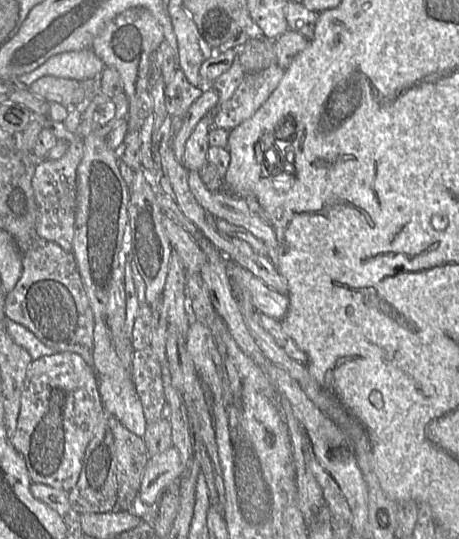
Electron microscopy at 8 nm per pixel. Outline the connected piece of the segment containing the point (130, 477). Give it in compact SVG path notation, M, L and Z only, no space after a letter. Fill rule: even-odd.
M115 417L109 418L109 428L114 437L117 460L117 505L116 510L132 512L139 495L141 478L149 460L144 439L125 428Z

